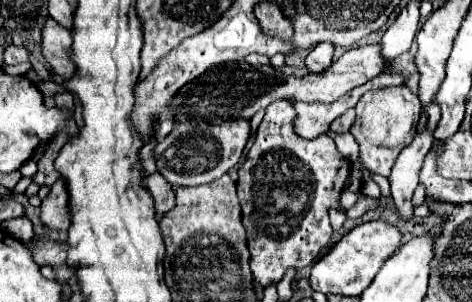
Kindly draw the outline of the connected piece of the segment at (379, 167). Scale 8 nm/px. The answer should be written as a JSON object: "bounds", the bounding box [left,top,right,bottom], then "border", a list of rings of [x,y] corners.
{"bounds":[350,85,421,177],"border":[[[406,85],[392,87],[394,91],[400,93],[374,93],[370,91],[368,95],[362,95],[358,105],[356,105],[356,121],[350,129],[354,139],[360,145],[360,161],[370,173],[380,173],[384,177],[390,175],[390,169],[398,157],[398,153],[412,143],[412,137],[416,135],[416,123],[420,117],[420,109],[400,109],[400,101],[404,98],[412,102],[414,107],[421,108],[421,102]]]}

